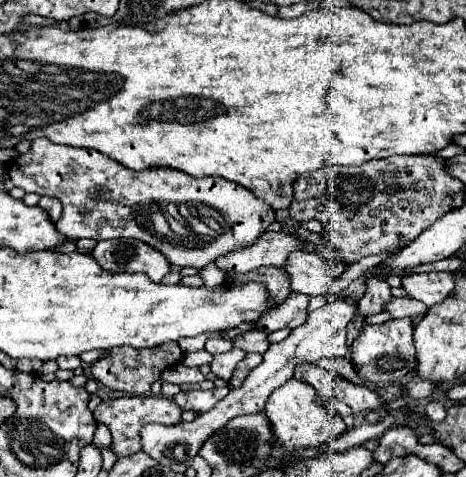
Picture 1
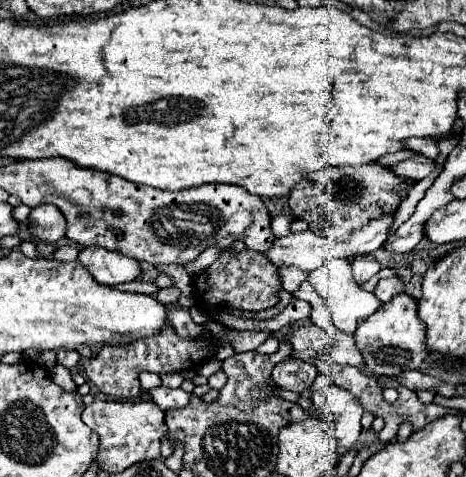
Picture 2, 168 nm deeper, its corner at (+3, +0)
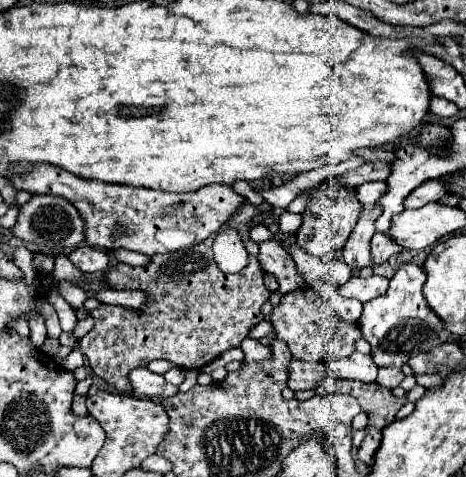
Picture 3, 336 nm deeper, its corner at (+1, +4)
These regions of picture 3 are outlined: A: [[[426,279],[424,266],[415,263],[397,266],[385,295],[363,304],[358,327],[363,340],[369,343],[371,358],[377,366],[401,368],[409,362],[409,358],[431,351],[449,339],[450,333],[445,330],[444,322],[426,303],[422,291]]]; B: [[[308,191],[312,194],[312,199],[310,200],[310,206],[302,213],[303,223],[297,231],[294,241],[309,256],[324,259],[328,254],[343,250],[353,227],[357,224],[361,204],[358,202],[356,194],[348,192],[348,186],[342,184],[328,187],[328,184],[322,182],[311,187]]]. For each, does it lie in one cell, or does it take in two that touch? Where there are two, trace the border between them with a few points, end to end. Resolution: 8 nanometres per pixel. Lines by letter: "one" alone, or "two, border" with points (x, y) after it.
A: one
B: one

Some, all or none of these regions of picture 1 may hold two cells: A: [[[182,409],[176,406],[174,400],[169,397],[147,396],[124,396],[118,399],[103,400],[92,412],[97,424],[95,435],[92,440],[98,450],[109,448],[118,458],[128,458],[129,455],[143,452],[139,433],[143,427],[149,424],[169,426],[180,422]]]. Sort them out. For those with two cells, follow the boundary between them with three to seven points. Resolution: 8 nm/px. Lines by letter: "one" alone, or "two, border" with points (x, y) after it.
A: two, border (97, 424), (103, 424), (109, 431), (111, 436), (109, 448)

